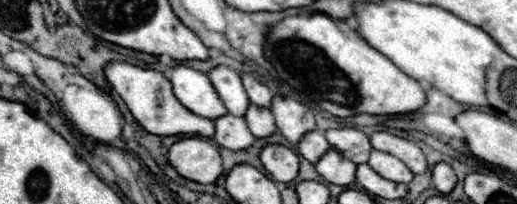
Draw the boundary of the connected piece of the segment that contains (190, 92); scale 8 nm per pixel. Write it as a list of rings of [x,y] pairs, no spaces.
[[[177,65],[171,69],[169,81],[179,103],[195,115],[217,119],[227,113],[225,105],[221,103],[221,99],[217,99],[217,93],[213,91],[213,85],[209,83],[209,77],[205,73],[185,65]]]

